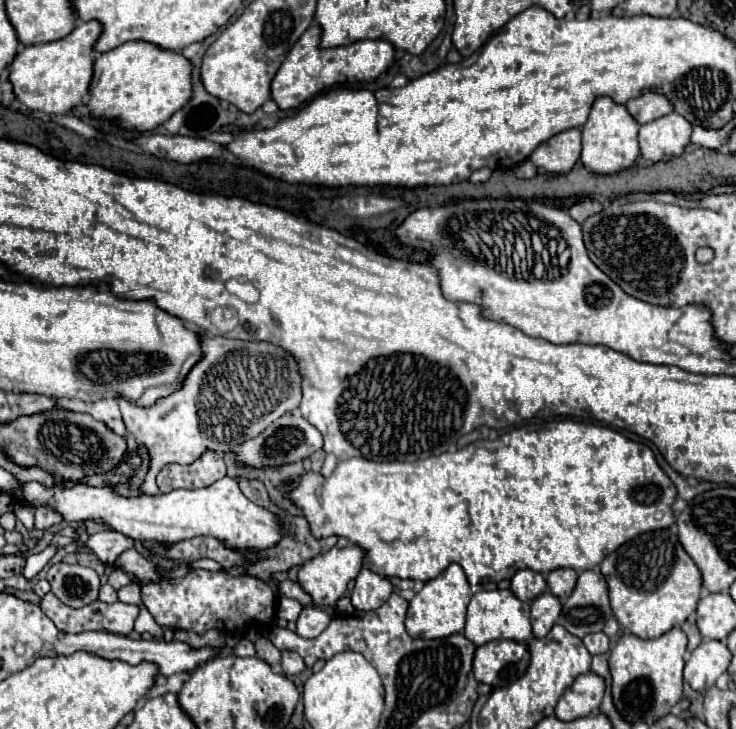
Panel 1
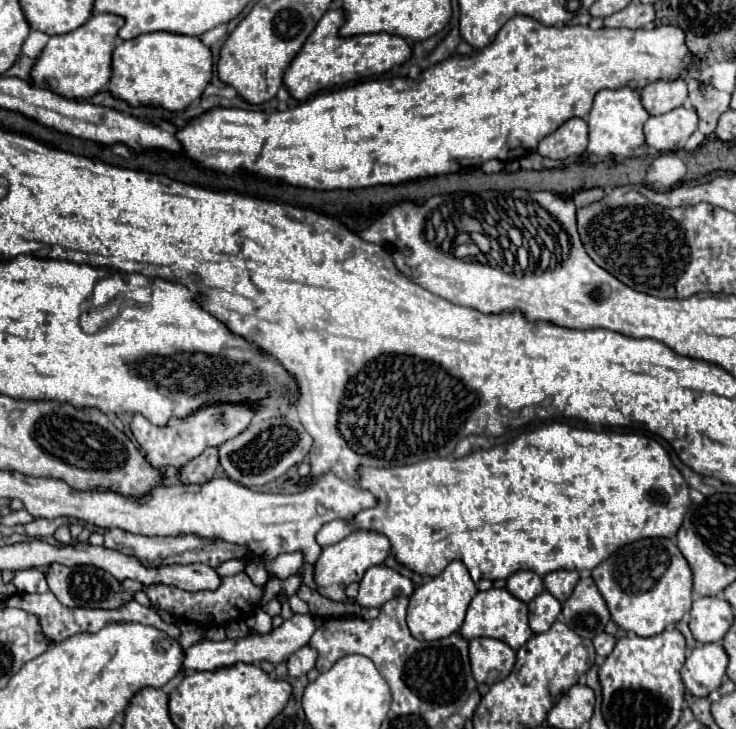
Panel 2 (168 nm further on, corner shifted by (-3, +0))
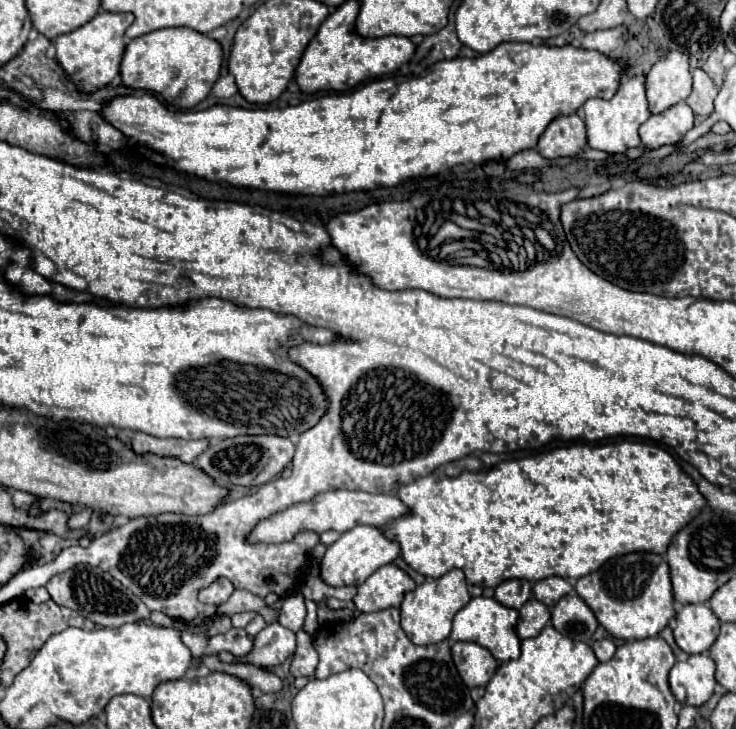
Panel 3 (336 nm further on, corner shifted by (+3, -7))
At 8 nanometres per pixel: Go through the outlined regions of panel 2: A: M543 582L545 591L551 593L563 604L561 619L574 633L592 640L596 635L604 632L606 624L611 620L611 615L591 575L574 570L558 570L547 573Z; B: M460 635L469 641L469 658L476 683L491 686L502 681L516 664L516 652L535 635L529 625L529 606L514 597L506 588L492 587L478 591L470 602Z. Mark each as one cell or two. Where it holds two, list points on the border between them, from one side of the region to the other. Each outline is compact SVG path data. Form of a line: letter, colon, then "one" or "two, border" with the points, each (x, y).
A: two, border (582, 574), (574, 585), (572, 592), (562, 603)
B: two, border (469, 642), (476, 637), (490, 636), (507, 642), (516, 650)

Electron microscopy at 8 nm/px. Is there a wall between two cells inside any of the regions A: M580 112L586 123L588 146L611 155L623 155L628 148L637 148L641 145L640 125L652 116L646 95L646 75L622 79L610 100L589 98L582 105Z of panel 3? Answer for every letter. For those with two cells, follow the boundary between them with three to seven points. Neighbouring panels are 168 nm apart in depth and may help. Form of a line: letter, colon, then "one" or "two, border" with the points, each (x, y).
A: one

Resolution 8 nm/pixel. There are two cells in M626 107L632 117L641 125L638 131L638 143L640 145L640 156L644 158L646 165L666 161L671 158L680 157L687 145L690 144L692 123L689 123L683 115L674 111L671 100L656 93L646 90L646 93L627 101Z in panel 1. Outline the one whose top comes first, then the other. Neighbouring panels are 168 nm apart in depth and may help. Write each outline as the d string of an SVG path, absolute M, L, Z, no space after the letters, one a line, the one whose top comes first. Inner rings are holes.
M646 90L646 93L639 95L639 97L629 99L626 107L640 125L659 119L659 117L668 115L674 110L671 100L666 95L649 90Z
M674 110L649 123L641 125L638 131L640 156L646 165L680 157L690 144L692 123Z

